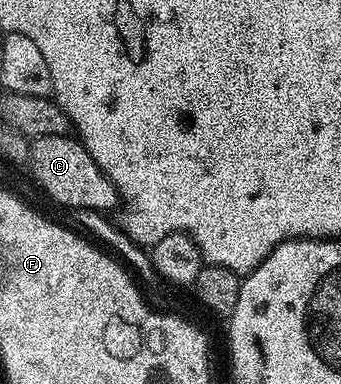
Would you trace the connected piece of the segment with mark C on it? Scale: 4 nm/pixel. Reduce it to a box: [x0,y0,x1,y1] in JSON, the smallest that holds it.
[28,136,119,212]

